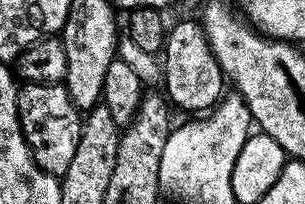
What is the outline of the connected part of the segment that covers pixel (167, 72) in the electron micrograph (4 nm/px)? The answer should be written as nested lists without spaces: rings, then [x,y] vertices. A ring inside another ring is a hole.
[[[179,20],[167,29],[167,39],[163,41],[163,51],[161,53],[161,84],[167,87],[165,96],[172,105],[174,103],[179,108],[191,112],[187,114],[203,114],[215,107],[224,95],[225,77],[213,50],[207,41],[207,35],[203,33],[202,23],[195,20]]]

